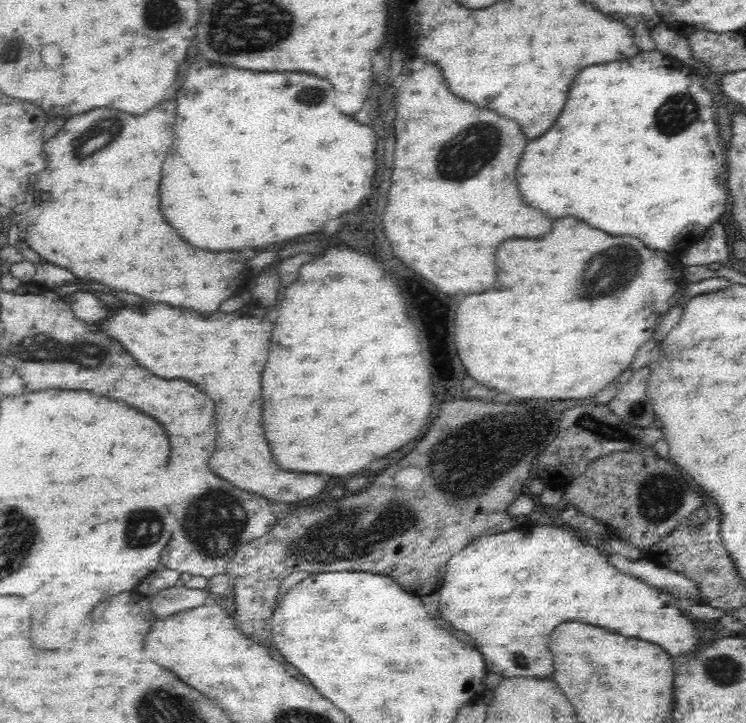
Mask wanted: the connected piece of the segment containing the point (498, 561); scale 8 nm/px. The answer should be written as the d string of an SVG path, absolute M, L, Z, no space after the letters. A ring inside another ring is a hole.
M531 524L530 526L536 526L536 528L524 528L524 530L510 530L504 534L494 534L494 536L485 535L479 537L474 542L471 542L466 548L459 550L456 554L453 554L446 565L446 576L442 586L439 588L440 592L440 614L444 620L448 620L454 628L462 630L466 636L470 636L474 640L474 644L478 646L480 654L484 656L486 660L486 668L494 674L500 674L504 678L512 677L530 677L540 678L540 680L546 680L552 676L552 656L550 652L546 650L546 638L552 634L552 630L564 622L586 622L586 624L592 624L592 626L600 626L600 628L608 628L616 634L622 634L626 638L638 638L638 640L644 640L644 642L650 642L650 644L656 644L660 646L664 652L668 652L670 656L678 656L678 654L686 654L690 650L694 650L696 644L696 622L690 619L690 616L686 616L686 613L681 611L675 604L675 597L664 590L658 590L653 586L648 586L636 578L630 578L630 576L624 576L622 572L618 572L606 558L607 554L604 553L600 548L585 545L578 538L574 538L570 532L564 532L560 528L548 528L548 525L540 526ZM678 626L682 628L680 631L675 631Z

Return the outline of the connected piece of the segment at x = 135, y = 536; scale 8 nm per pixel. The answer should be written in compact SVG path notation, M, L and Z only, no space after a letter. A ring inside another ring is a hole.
M140 512L138 516L126 518L124 526L124 534L126 534L126 544L130 548L142 548L142 546L150 546L158 540L160 532L162 532L162 524L158 520L156 514L144 514Z

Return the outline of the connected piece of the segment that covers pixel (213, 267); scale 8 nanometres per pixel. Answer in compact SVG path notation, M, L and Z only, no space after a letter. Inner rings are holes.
M172 100L162 102L154 110L150 110L148 114L144 114L140 118L132 118L132 116L116 112L116 110L92 110L84 116L74 118L74 122L70 118L64 126L70 130L66 130L62 134L58 132L44 146L48 166L42 172L30 176L30 182L34 184L34 188L50 194L52 200L50 200L48 208L42 210L42 214L36 218L34 226L26 228L24 232L19 232L18 241L24 242L32 252L41 256L43 261L70 270L80 280L96 280L104 286L112 286L114 290L120 290L126 294L136 294L152 304L166 304L170 308L192 308L194 312L212 314L220 308L220 304L224 300L228 300L230 296L234 296L238 292L240 285L244 284L242 276L247 268L246 258L238 252L214 254L214 252L192 248L190 244L182 242L182 238L178 236L178 232L172 226L166 224L166 220L162 218L160 208L158 208L160 170L162 170L162 162L164 162L164 158L172 146L172 140L174 140L176 102L172 102ZM92 122L97 123L79 138L78 134L72 134L76 124L82 128L90 128ZM76 138L80 146L75 147L75 154L79 158L88 156L80 162L72 158L72 144Z

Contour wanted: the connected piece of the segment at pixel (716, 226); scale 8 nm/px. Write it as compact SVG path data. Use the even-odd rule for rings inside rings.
M719 221L714 222L694 246L686 248L682 262L688 266L706 266L713 262L724 265L730 262L726 245L726 233ZM718 222L718 223L716 223Z

